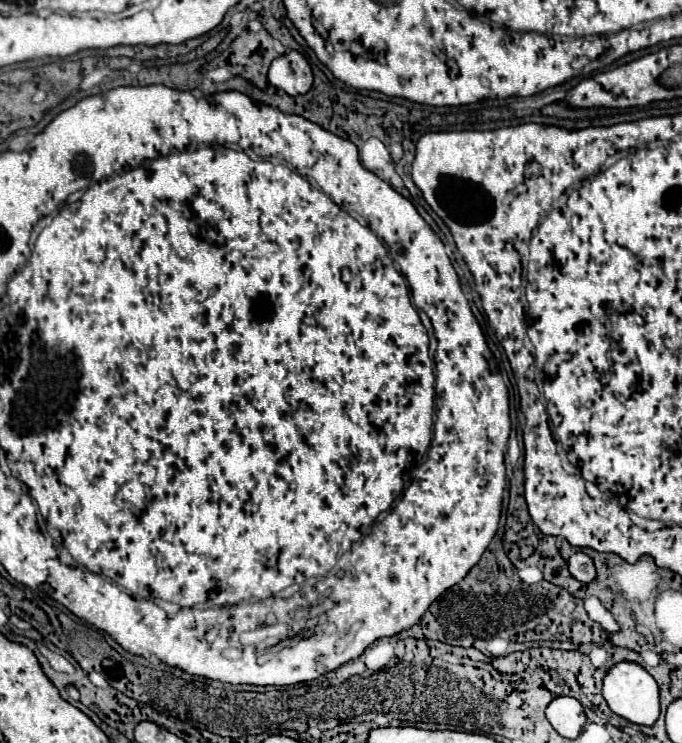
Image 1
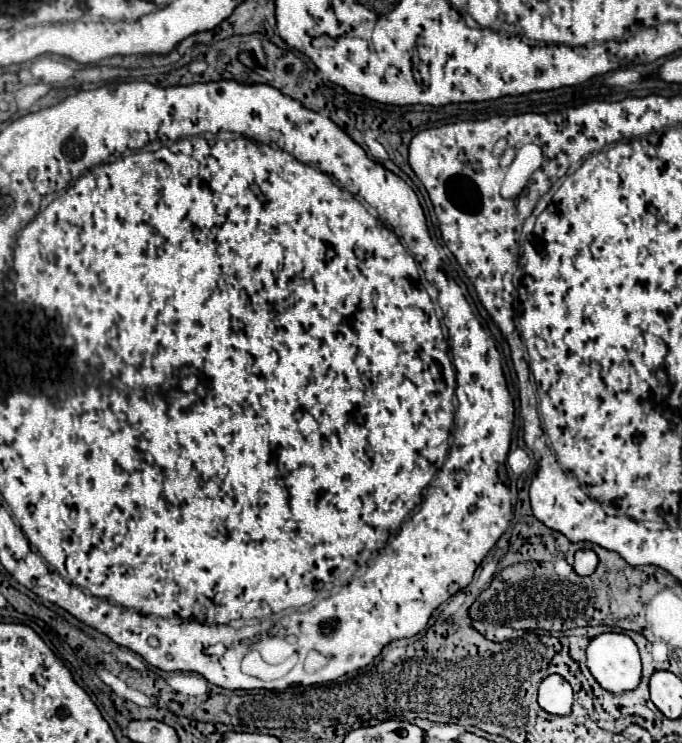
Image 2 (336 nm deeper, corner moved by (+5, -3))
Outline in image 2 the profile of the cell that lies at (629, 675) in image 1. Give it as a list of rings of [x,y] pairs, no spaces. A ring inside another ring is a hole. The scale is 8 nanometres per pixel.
[[[601,634],[587,646],[587,668],[599,686],[611,694],[623,694],[635,690],[641,682],[641,658],[635,642],[627,634]]]

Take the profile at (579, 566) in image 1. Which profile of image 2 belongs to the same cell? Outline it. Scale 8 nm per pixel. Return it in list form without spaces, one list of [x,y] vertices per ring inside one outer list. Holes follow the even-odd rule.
[[[577,550],[573,568],[579,576],[591,576],[597,568],[597,554],[593,550]]]

